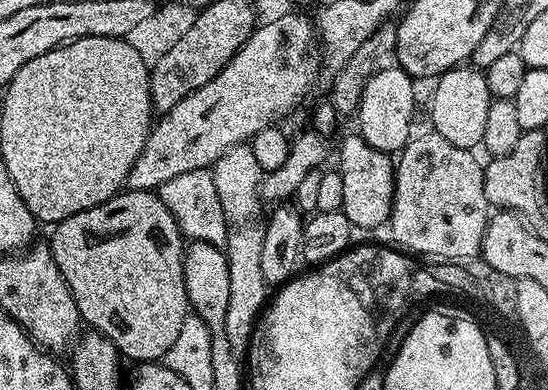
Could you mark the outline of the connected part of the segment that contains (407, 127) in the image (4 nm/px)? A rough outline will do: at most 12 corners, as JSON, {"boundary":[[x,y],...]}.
{"boundary":[[377,69],[358,104],[359,134],[395,154],[412,137],[414,79]]}

